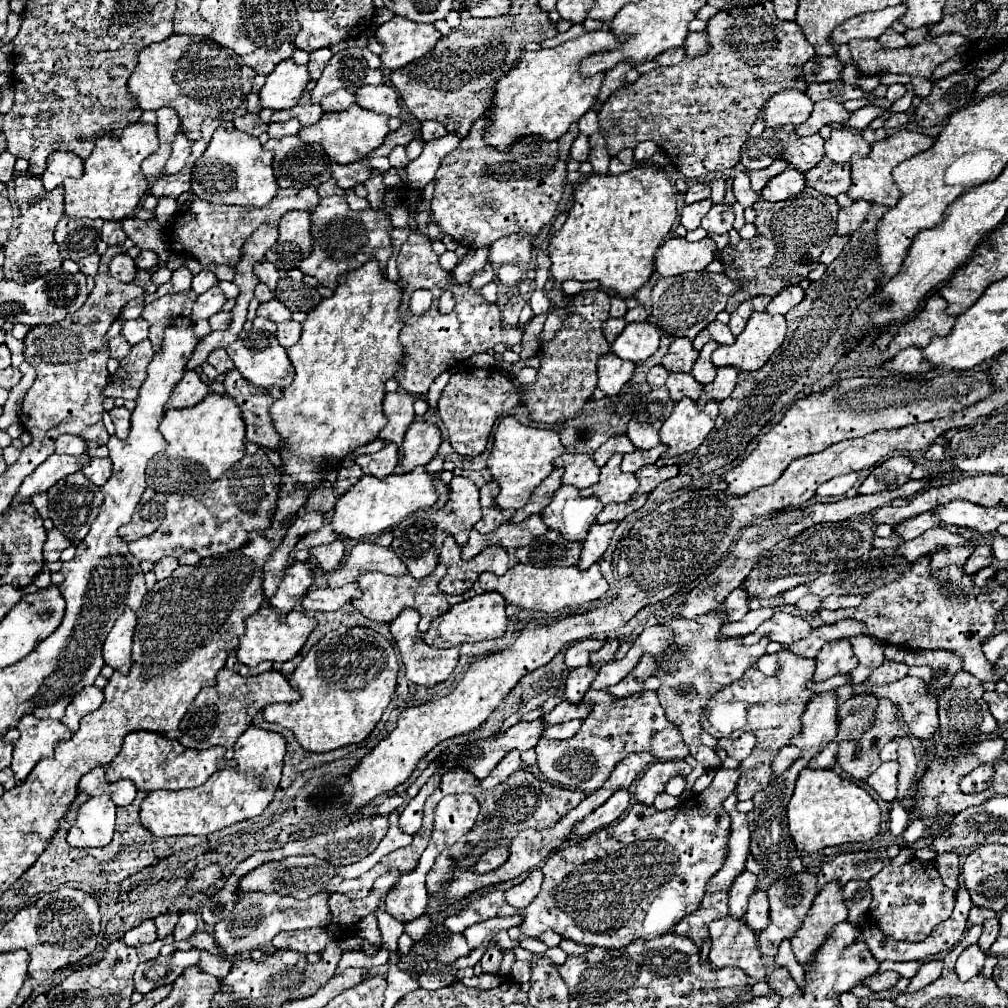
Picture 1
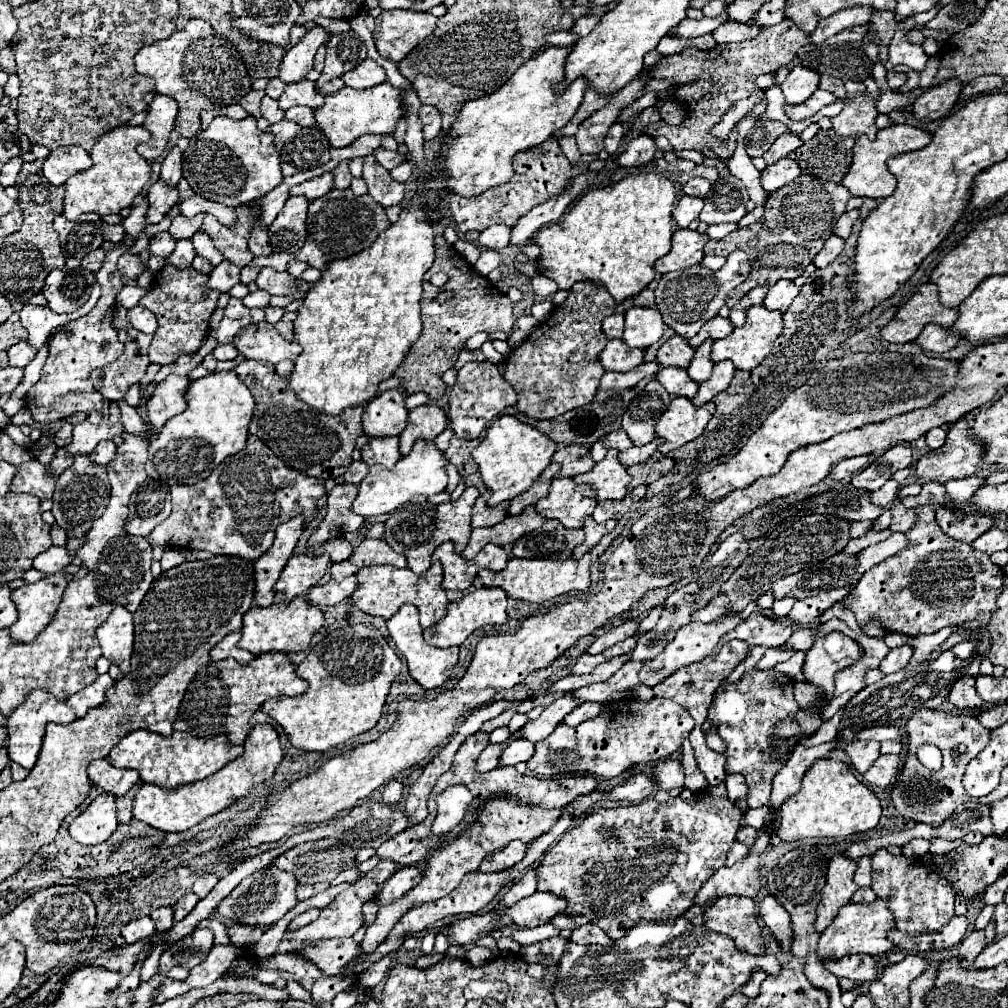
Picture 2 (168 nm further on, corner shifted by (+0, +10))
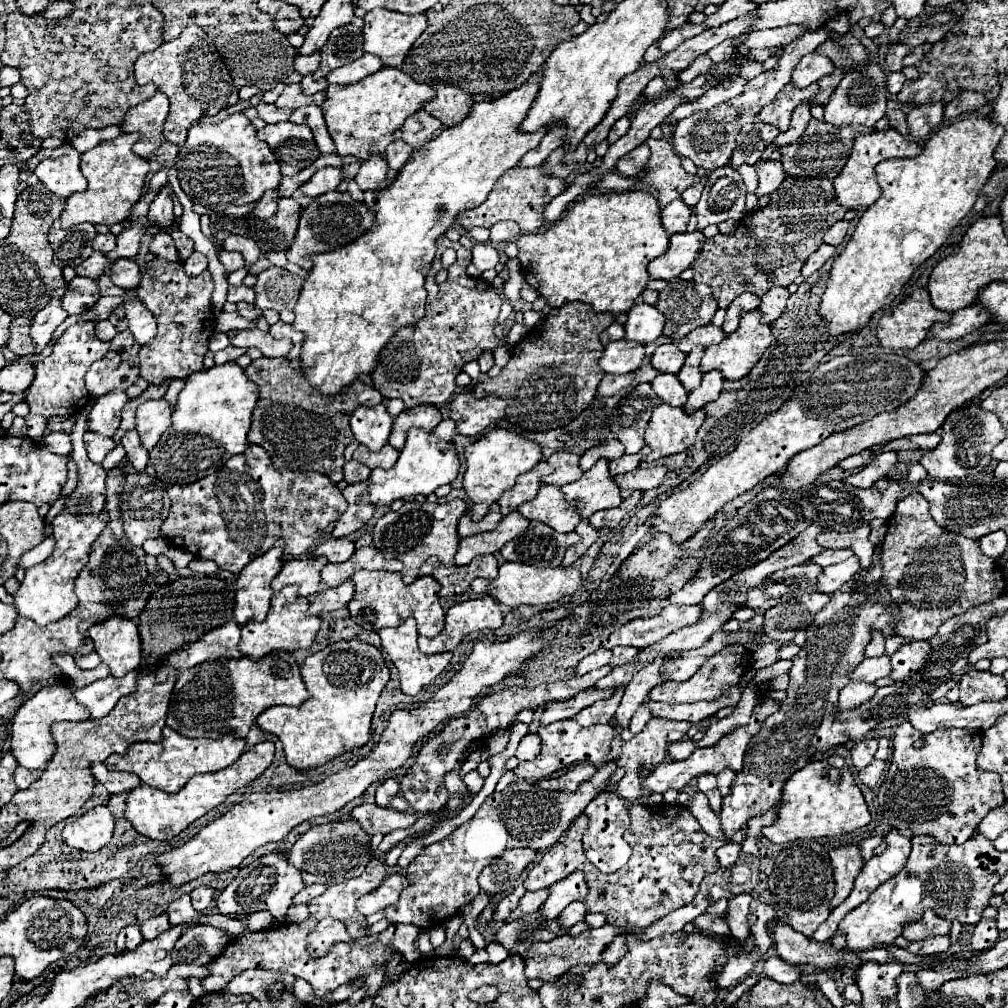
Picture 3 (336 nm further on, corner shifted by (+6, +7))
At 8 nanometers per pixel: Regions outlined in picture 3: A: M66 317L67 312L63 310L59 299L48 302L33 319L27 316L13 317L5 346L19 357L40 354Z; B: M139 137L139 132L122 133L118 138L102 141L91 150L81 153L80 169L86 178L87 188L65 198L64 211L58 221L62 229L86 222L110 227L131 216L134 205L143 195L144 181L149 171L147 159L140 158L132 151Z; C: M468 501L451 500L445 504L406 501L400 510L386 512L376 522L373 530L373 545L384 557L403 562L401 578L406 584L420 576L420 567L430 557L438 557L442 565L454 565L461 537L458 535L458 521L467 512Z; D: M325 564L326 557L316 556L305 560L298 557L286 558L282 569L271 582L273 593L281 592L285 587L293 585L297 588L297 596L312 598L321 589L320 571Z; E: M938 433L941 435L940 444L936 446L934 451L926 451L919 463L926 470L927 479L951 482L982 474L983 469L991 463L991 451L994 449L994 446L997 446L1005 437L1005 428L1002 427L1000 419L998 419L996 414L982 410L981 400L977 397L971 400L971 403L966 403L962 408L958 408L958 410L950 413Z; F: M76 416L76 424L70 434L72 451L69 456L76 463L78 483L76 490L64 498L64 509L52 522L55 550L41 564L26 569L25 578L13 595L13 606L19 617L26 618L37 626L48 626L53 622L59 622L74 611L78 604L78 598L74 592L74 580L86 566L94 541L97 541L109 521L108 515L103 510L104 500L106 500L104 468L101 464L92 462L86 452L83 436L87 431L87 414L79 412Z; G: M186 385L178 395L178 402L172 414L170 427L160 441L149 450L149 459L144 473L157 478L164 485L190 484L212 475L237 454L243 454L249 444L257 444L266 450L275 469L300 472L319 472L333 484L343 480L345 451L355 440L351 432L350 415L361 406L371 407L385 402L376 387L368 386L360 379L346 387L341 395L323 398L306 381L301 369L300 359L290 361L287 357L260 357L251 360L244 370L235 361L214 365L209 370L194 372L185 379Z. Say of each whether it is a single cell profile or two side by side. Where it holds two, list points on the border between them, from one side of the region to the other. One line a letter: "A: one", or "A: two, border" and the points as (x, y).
A: two, border (33, 319), (30, 323), (28, 334), (34, 353)
B: one
C: one
D: one
E: one
F: two, border (63, 511), (67, 510), (79, 517), (84, 514), (96, 514), (102, 511)
G: two, border (244, 370), (258, 391), (258, 401), (251, 413), (246, 435), (249, 443)

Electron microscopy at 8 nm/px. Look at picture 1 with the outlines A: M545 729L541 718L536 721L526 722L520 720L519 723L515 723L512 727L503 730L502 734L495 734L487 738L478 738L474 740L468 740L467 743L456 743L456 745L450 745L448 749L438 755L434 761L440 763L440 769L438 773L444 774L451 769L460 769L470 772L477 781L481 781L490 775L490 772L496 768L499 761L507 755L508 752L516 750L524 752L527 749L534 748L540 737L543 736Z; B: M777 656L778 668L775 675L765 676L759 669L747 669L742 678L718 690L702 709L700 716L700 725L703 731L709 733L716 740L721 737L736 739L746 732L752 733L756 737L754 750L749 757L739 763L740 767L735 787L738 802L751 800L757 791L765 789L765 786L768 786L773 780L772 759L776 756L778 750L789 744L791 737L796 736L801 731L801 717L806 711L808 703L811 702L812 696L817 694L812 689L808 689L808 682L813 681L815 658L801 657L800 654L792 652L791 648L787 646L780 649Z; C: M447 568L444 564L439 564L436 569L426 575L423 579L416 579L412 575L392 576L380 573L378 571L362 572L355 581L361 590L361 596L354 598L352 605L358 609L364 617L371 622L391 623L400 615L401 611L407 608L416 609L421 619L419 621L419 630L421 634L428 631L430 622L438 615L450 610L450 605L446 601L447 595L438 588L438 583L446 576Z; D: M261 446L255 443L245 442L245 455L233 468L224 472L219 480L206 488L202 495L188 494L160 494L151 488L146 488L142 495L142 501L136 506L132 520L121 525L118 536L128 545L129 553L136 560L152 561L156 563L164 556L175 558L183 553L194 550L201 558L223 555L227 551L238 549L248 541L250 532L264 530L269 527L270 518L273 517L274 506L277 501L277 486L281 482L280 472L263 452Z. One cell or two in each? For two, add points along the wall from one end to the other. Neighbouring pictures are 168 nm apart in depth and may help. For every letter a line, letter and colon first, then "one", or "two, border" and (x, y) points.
A: one
B: one
C: one
D: two, border (167, 494), (164, 503), (164, 516), (159, 525), (149, 534), (135, 538), (127, 543)

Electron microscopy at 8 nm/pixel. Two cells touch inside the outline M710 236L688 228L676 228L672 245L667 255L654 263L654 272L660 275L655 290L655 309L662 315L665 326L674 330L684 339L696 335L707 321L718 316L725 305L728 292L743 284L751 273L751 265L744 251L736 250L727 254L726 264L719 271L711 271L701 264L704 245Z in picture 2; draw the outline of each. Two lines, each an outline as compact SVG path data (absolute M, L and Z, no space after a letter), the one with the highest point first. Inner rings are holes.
M676 228L672 236L672 245L667 255L654 263L654 272L658 275L681 271L701 264L704 258L704 245L710 236L688 228Z
M736 250L727 254L726 264L719 271L711 271L702 264L692 265L688 269L660 275L655 290L655 309L662 315L665 326L674 330L684 339L696 335L707 321L718 316L725 305L728 292L743 284L751 273L751 265L744 251Z

